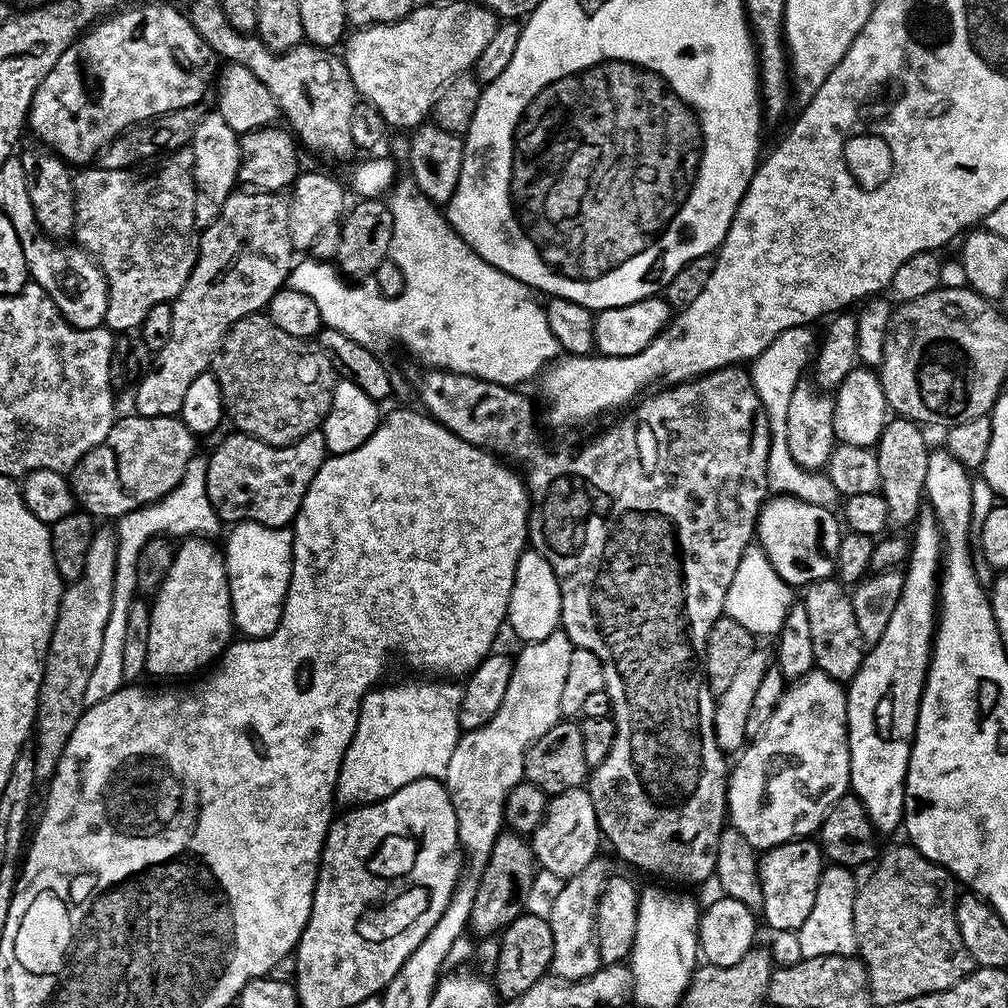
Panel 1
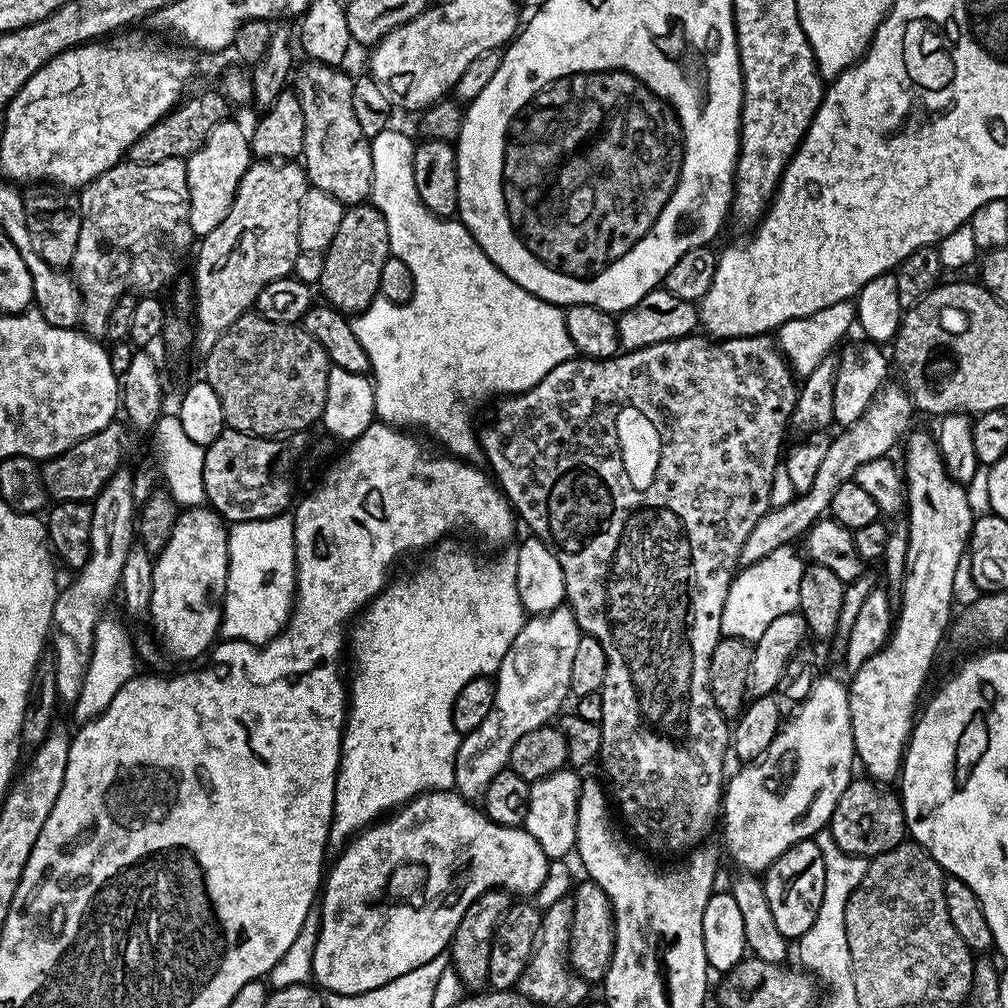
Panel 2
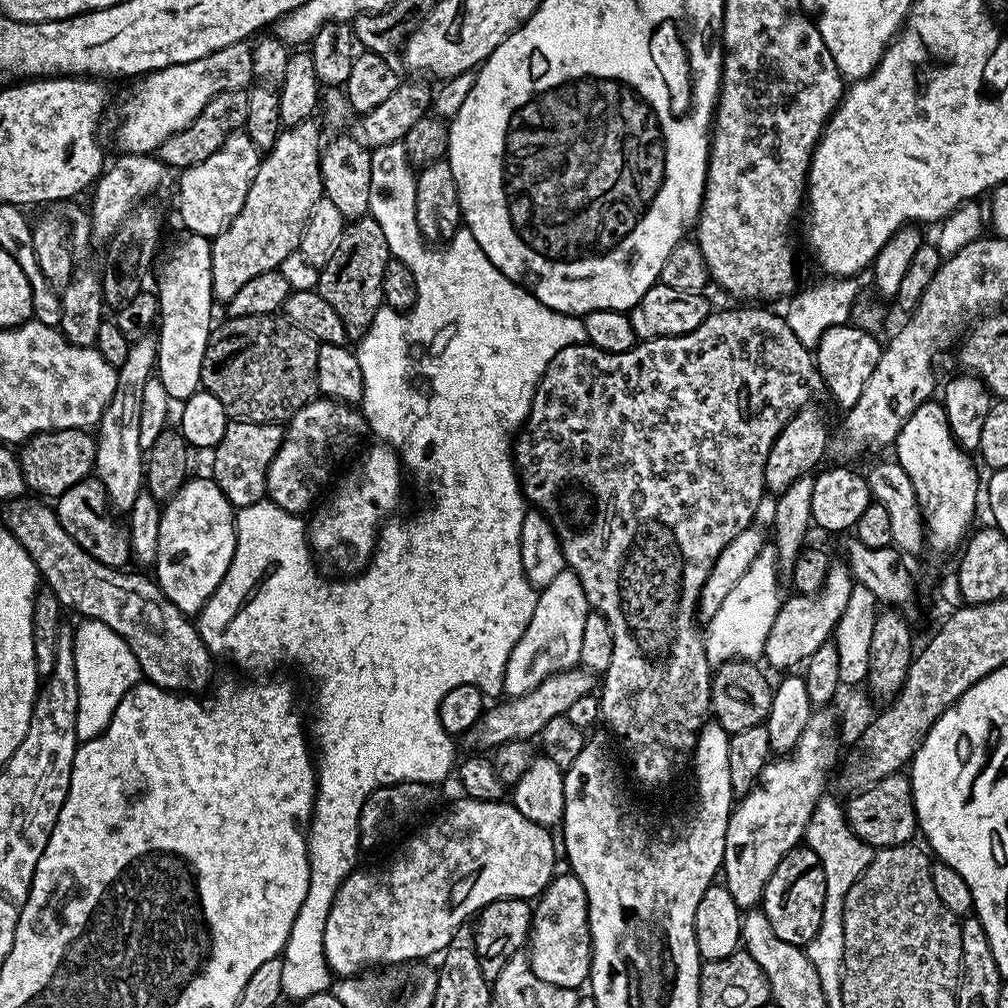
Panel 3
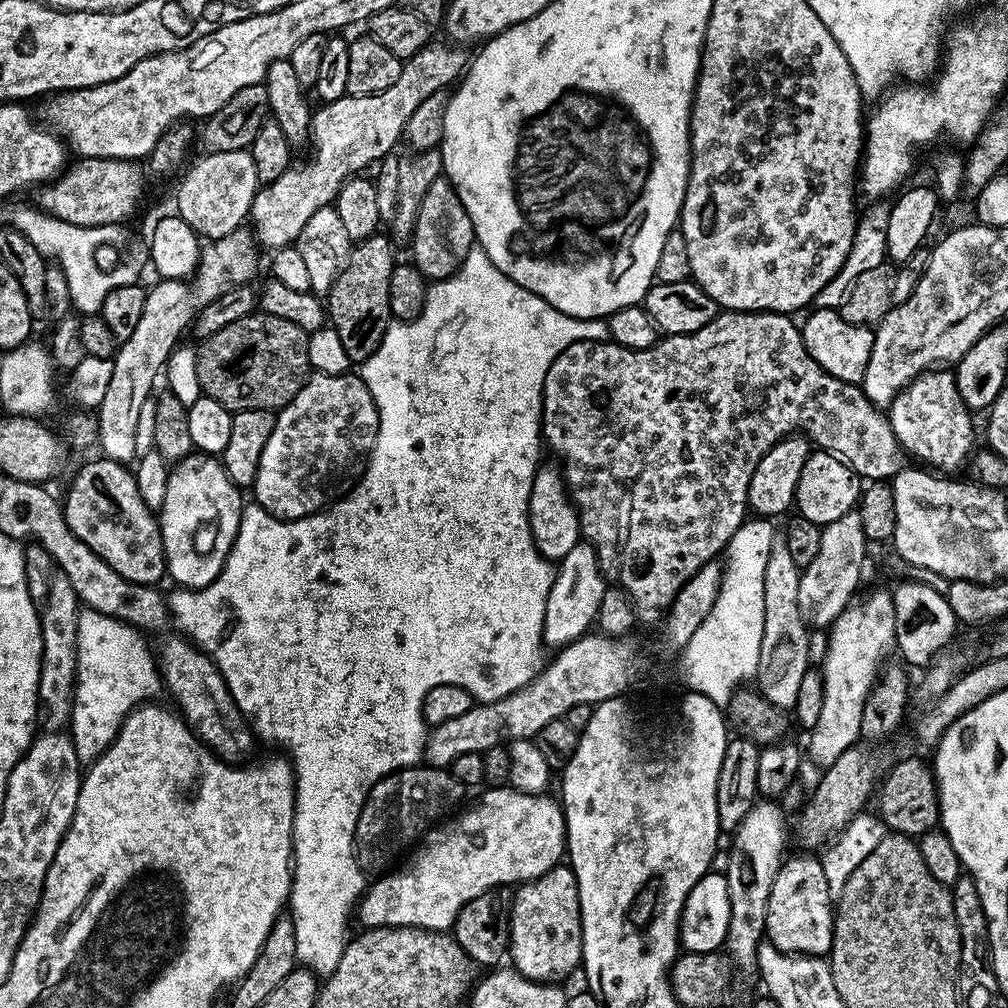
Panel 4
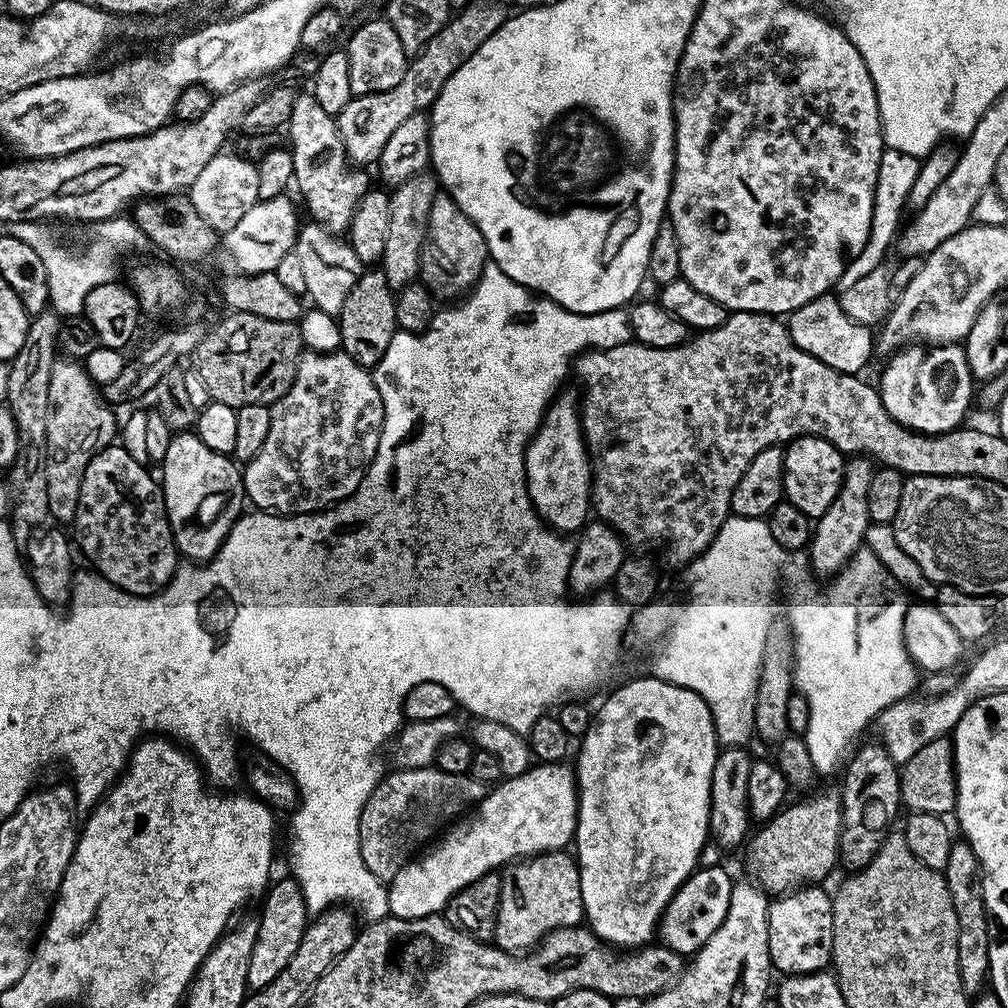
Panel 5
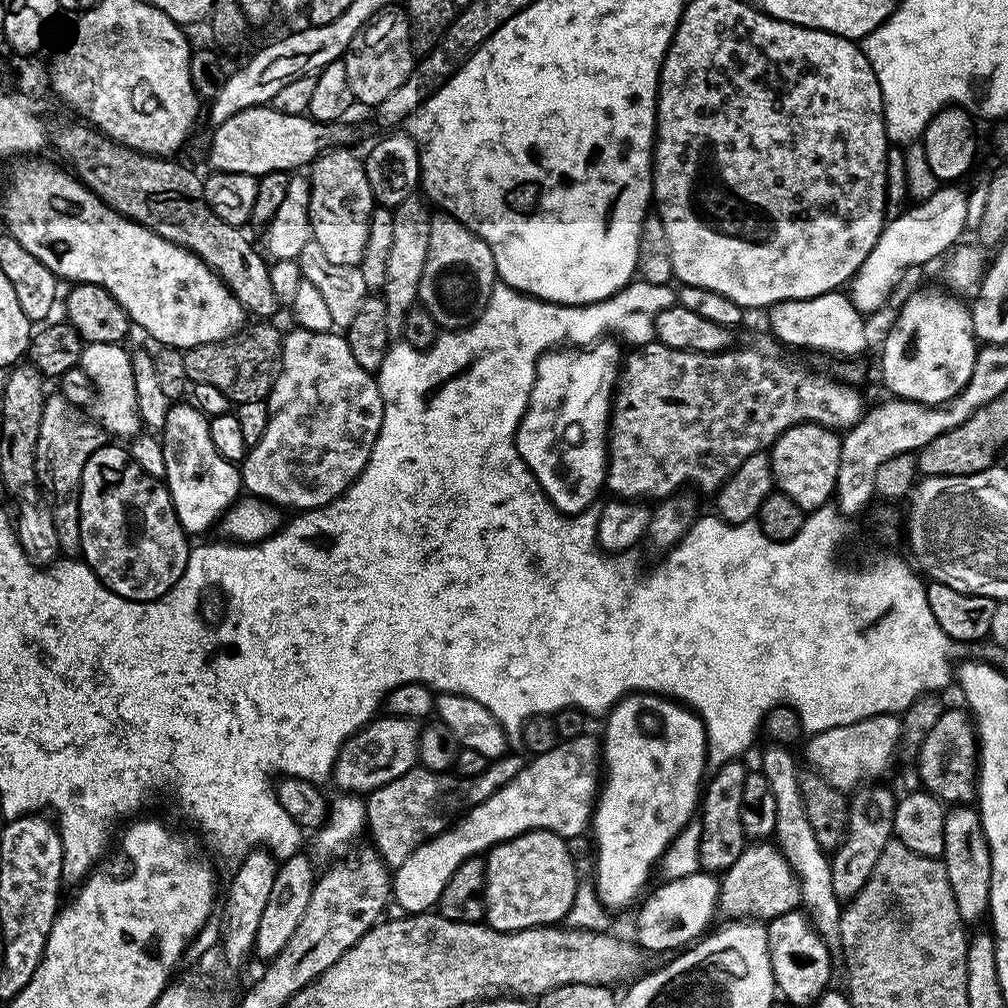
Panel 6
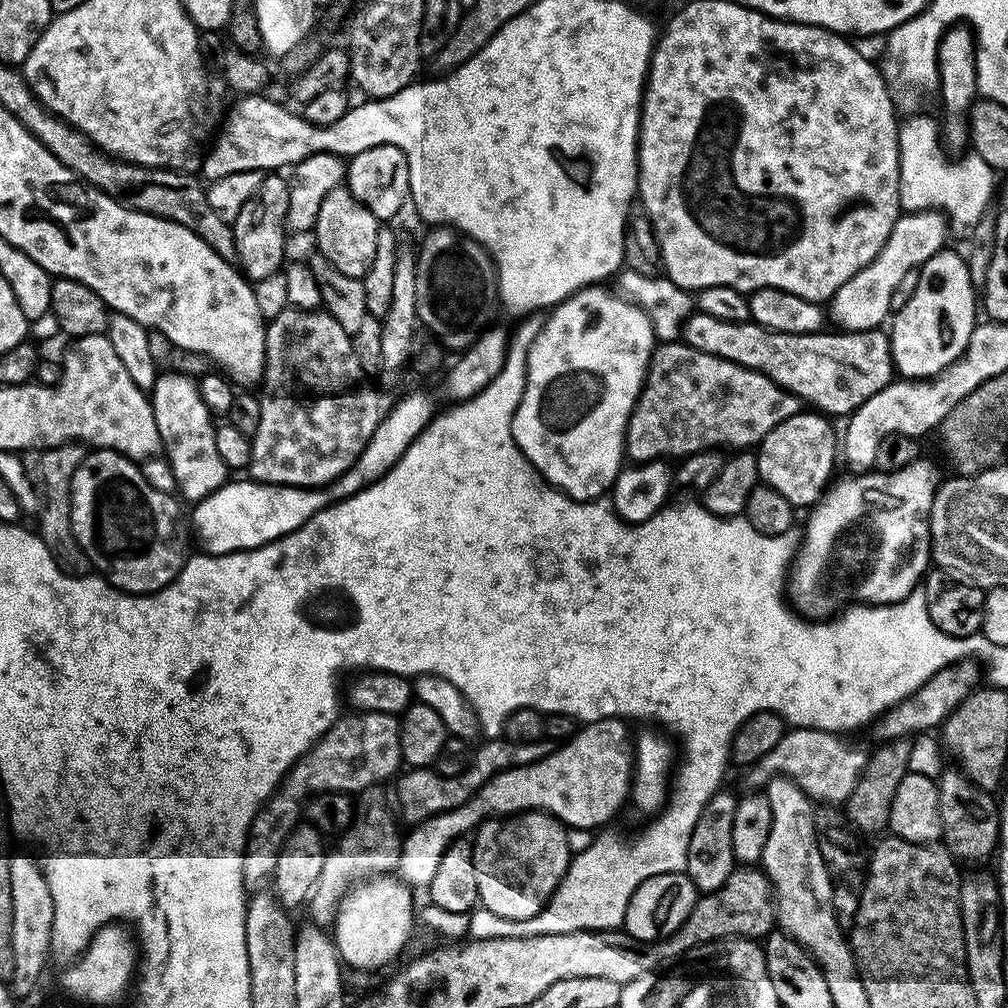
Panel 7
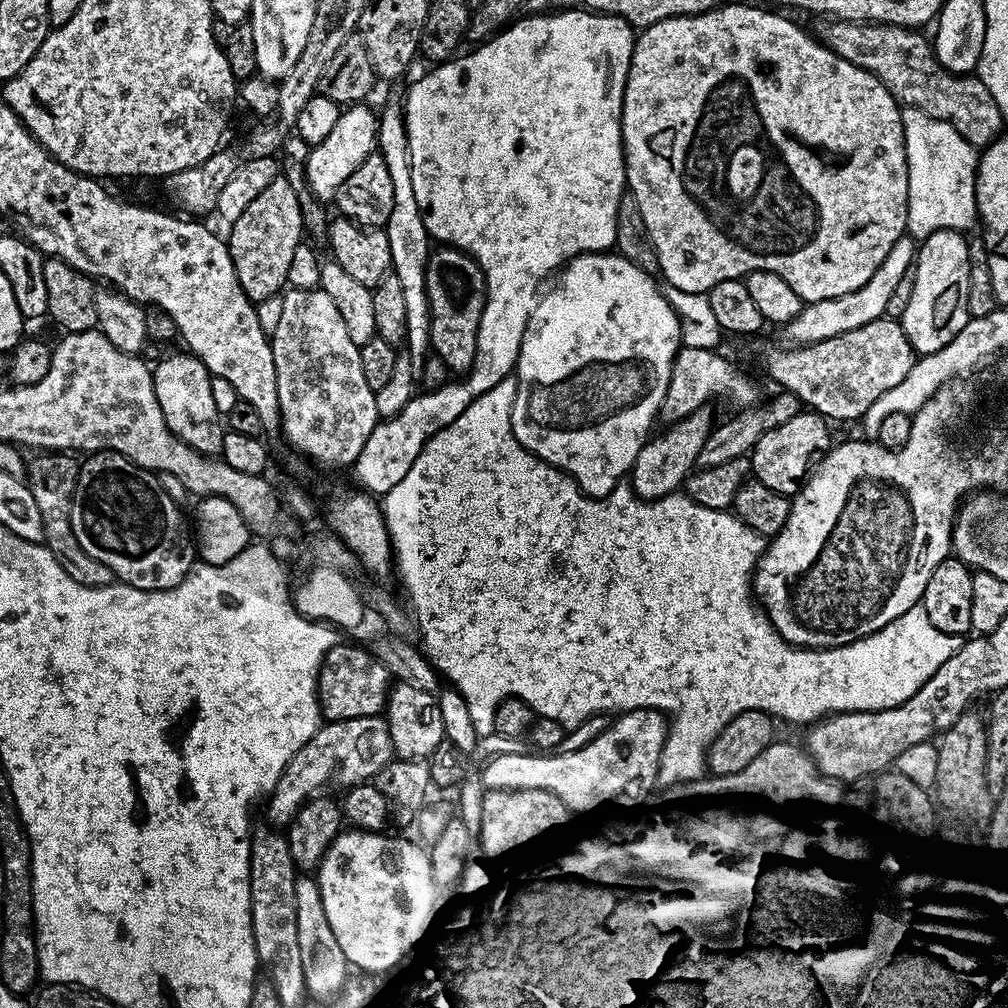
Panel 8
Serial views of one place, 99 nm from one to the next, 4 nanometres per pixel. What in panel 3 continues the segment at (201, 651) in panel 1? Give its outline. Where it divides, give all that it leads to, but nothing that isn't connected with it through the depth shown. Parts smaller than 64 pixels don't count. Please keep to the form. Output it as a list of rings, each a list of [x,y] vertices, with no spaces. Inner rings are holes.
[[[189,478],[163,505],[158,526],[154,579],[164,591],[165,598],[178,611],[199,613],[214,590],[218,590],[222,578],[226,578],[235,549],[236,512],[226,494],[218,490],[215,480],[211,478]]]

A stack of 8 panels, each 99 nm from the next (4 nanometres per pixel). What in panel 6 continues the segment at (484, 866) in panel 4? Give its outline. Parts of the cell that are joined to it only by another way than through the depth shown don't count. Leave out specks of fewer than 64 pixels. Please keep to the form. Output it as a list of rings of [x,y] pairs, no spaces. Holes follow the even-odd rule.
[[[585,734],[574,738],[573,740],[561,740],[554,750],[533,755],[530,762],[525,763],[524,768],[506,786],[502,786],[486,802],[478,806],[469,808],[463,816],[459,817],[445,832],[428,840],[402,866],[395,869],[392,882],[392,896],[398,903],[404,907],[403,911],[408,914],[417,912],[427,912],[435,909],[440,903],[442,890],[446,890],[446,882],[462,866],[464,860],[469,860],[471,856],[480,856],[487,853],[488,849],[514,838],[518,834],[526,834],[534,828],[551,828],[554,834],[563,836],[583,836],[589,831],[590,821],[594,811],[594,805],[598,795],[598,773],[602,768],[602,744],[599,739],[596,740],[592,734]]]

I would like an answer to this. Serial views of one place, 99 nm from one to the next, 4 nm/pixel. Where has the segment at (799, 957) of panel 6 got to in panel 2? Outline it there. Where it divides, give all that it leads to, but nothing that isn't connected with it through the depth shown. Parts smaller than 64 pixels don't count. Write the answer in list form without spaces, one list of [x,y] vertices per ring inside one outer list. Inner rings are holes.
[[[815,839],[790,846],[790,850],[782,853],[763,873],[762,879],[766,902],[770,902],[770,914],[774,914],[774,926],[778,926],[789,941],[798,941],[814,924],[825,890],[825,863]]]

